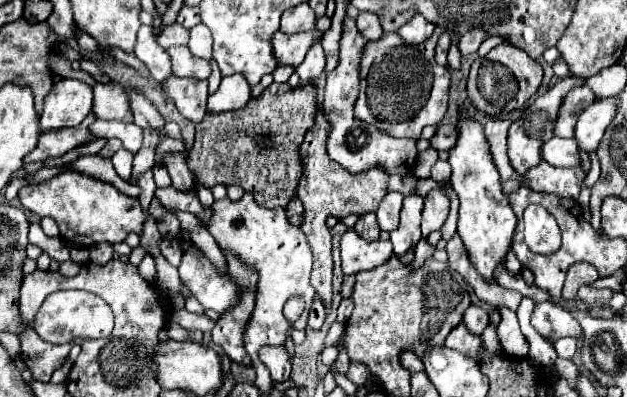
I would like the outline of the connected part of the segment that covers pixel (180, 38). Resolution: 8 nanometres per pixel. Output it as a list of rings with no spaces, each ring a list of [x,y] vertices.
[[[174,22],[174,24],[170,24],[170,26],[164,28],[164,32],[156,38],[156,42],[162,48],[170,48],[172,44],[188,44],[188,38],[190,38],[188,30],[184,26],[180,26],[180,24]]]

